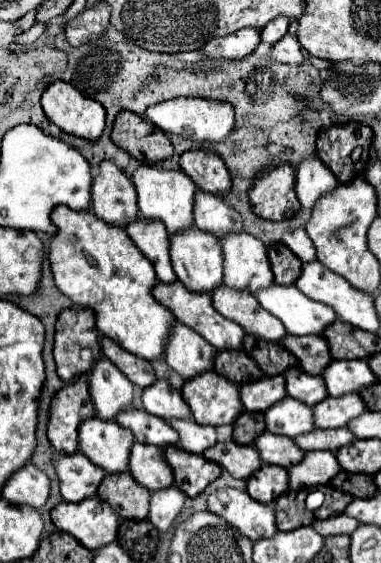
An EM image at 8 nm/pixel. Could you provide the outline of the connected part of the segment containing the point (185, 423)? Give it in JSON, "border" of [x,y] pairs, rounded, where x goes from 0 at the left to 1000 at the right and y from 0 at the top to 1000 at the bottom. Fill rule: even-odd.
{"border":[[[454,742],[444,753],[470,767],[470,792],[501,806],[533,806],[570,785],[559,757],[522,757],[501,742]]]}

